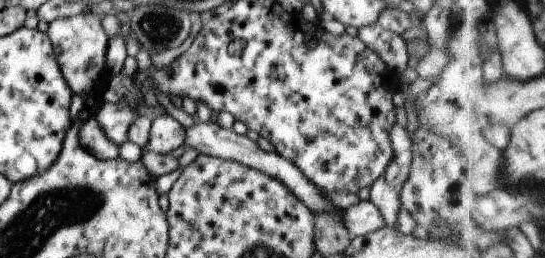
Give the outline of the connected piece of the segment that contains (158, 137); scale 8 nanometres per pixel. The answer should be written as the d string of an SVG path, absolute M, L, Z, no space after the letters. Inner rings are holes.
M166 113L159 114L152 122L149 143L143 148L143 154L177 154L185 144L186 128Z

